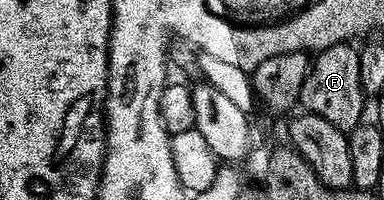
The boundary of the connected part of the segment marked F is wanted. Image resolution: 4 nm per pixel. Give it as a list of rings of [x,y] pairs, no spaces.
[[[337,43],[316,54],[300,89],[298,102],[306,111],[329,121],[340,131],[352,131],[362,120],[365,94],[359,85],[360,52],[349,43]]]

